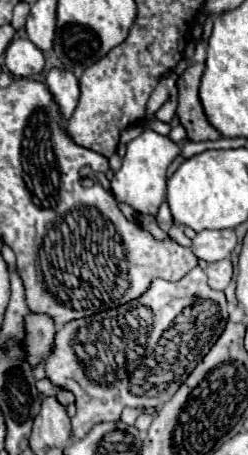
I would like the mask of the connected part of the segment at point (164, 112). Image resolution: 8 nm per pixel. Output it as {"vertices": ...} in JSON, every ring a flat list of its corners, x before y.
{"vertices":[[171,95,171,99,157,111,155,117,157,117,159,121,163,121,163,123,169,123,169,121,173,119,173,115,175,115,175,103,177,103,177,101,175,101,175,95]]}

